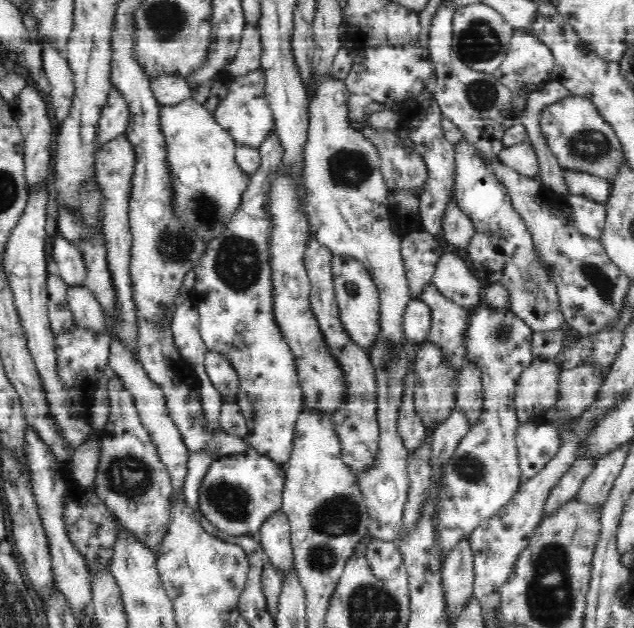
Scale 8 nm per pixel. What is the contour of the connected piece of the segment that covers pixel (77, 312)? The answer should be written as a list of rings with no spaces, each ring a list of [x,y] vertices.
[[[75,284],[68,286],[66,297],[74,318],[74,324],[104,331],[101,307],[93,293],[84,285]]]

